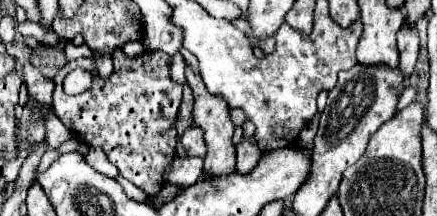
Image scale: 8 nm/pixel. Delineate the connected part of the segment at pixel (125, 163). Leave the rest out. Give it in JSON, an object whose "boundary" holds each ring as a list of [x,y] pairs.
{"boundary":[[[117,48],[117,52],[111,54],[113,60],[113,72],[109,78],[97,78],[93,82],[93,86],[79,94],[79,96],[69,96],[63,92],[63,80],[67,76],[67,72],[75,70],[75,68],[95,68],[91,58],[77,58],[73,62],[67,62],[59,74],[55,76],[55,92],[53,92],[53,108],[57,112],[57,116],[63,120],[65,126],[71,128],[71,132],[75,132],[81,142],[85,142],[87,146],[101,146],[109,158],[111,164],[115,164],[119,168],[119,174],[123,178],[127,178],[129,182],[133,182],[137,188],[141,188],[145,194],[155,196],[161,188],[163,188],[163,170],[165,166],[175,158],[175,144],[177,144],[177,130],[175,130],[175,118],[177,118],[177,110],[181,104],[181,92],[183,86],[175,84],[169,78],[169,60],[171,56],[167,56],[165,52],[145,52],[145,56],[139,56],[137,60],[129,60],[121,48]]]}

